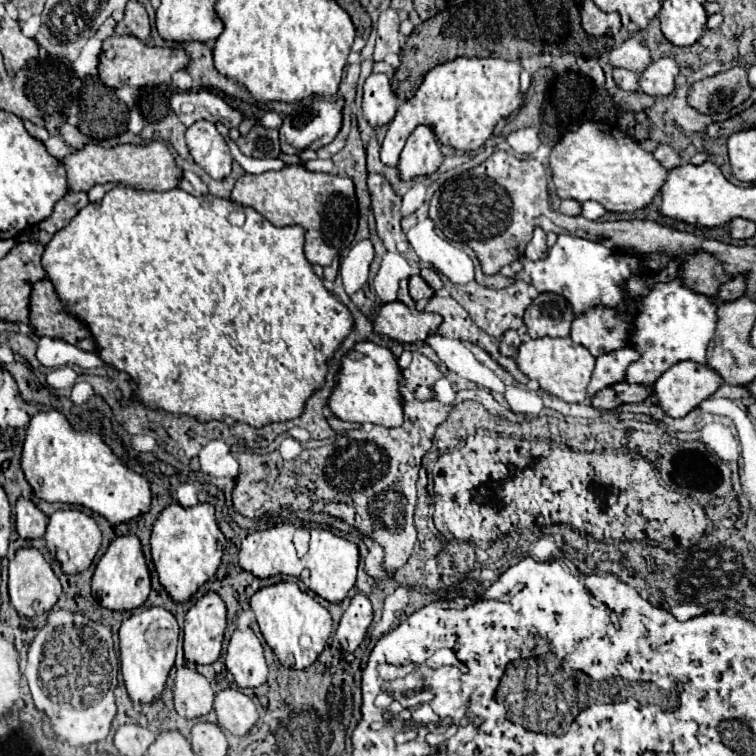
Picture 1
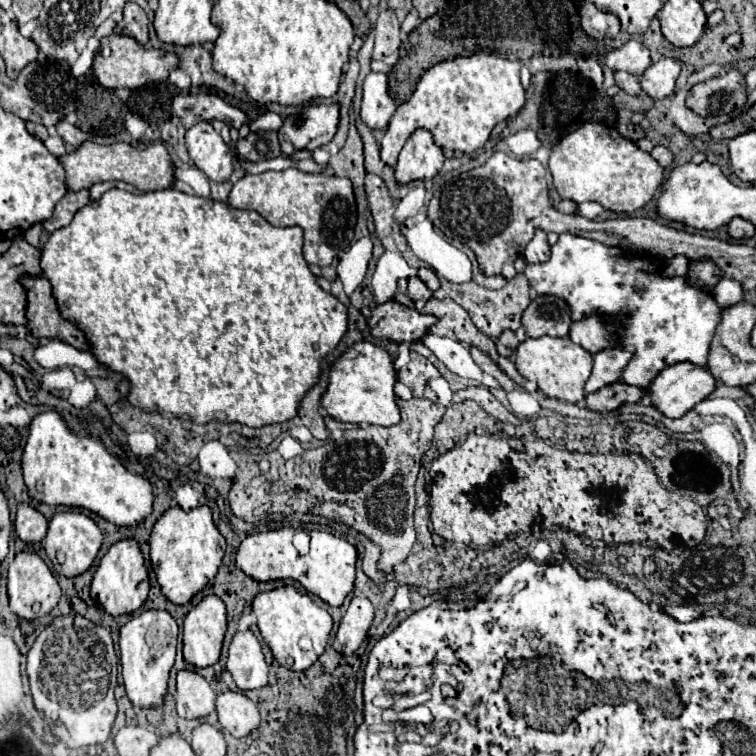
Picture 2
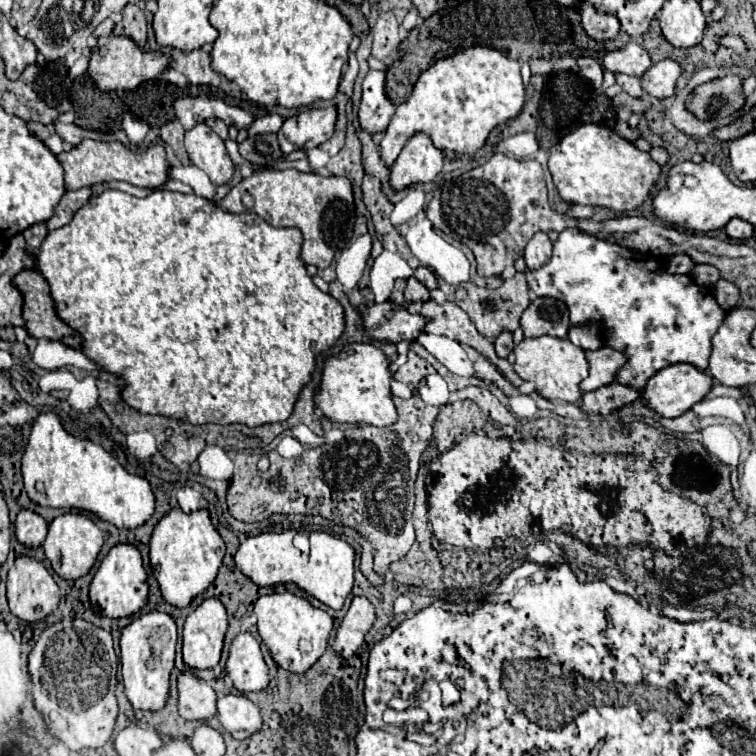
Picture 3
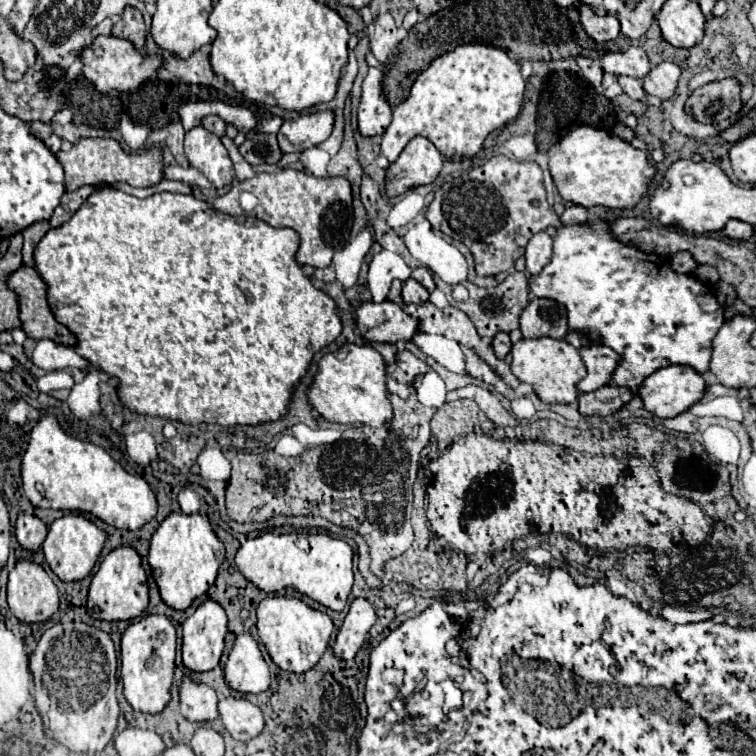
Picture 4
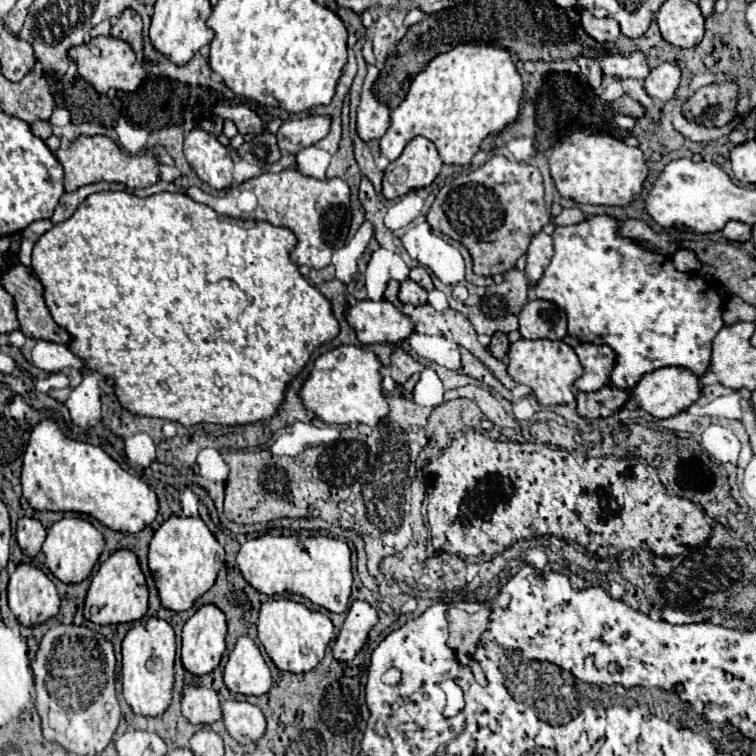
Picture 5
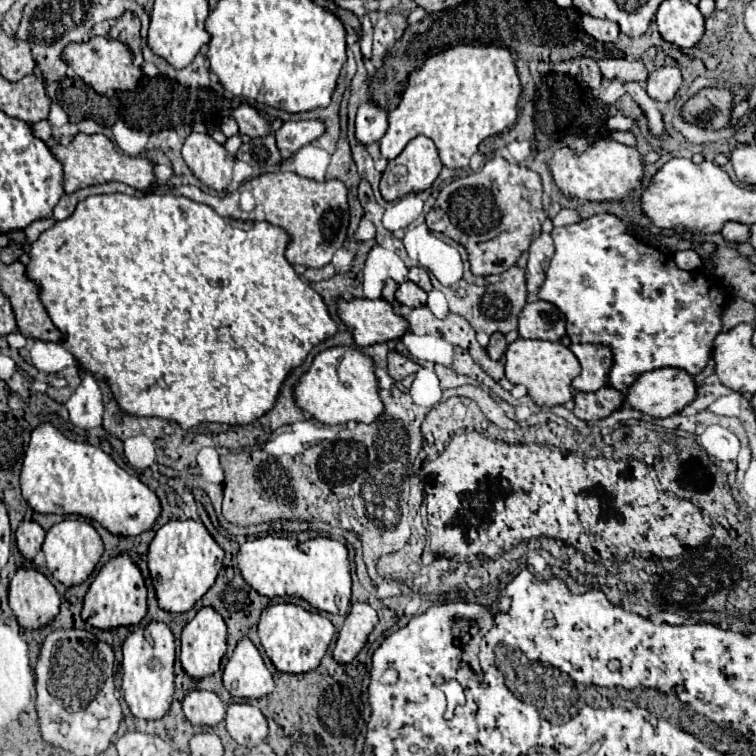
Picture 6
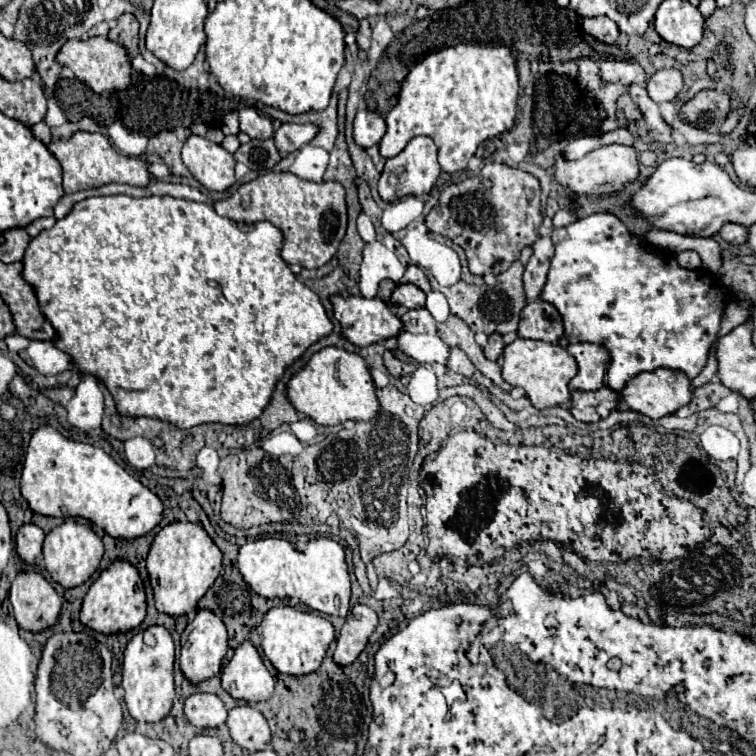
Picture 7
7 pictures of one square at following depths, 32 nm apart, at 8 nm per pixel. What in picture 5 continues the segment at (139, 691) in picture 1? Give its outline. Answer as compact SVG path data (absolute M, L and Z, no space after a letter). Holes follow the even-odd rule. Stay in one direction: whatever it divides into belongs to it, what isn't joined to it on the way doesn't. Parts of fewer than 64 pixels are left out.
M150 618L148 622L134 622L122 640L122 684L124 700L134 714L162 716L172 702L174 686L174 630L166 620Z

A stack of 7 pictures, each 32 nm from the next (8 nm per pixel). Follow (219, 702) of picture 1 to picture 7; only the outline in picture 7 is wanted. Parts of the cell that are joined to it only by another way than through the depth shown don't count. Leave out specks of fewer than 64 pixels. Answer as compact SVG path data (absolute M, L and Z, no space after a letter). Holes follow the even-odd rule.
M248 704L232 708L228 712L228 722L226 724L228 724L232 740L248 752L262 750L272 740L266 718Z

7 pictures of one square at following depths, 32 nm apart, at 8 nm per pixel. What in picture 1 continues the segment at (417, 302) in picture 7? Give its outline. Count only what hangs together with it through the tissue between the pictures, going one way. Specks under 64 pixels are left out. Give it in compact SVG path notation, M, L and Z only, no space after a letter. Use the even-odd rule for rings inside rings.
M412 276L410 278L410 296L412 300L422 300L422 298L432 298L434 296L434 290L420 278L420 276Z

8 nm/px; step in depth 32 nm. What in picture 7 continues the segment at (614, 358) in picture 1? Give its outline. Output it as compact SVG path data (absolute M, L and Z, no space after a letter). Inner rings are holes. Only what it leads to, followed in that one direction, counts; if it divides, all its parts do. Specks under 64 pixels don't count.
M570 344L566 348L576 364L578 374L568 382L570 390L598 390L604 386L604 374L610 364L608 350L600 344Z

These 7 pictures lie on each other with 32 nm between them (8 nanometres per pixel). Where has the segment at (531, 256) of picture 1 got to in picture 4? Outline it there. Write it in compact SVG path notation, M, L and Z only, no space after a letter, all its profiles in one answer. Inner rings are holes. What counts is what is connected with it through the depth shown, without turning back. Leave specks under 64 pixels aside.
M538 232L526 246L526 274L538 276L550 258L552 258L552 238L546 232Z

